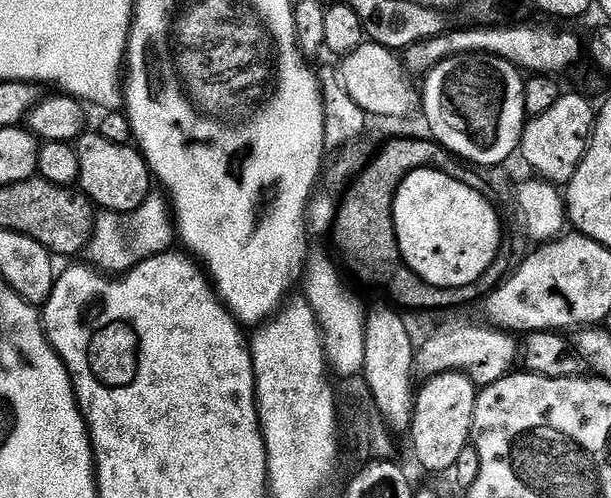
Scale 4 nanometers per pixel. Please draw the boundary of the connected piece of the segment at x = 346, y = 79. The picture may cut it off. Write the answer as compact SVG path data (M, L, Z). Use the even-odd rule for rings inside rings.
M364 41L353 53L342 56L337 70L343 78L343 88L361 105L368 116L380 115L383 121L391 119L406 119L414 116L417 111L417 87L411 84L404 60L394 51L382 47L380 43Z

